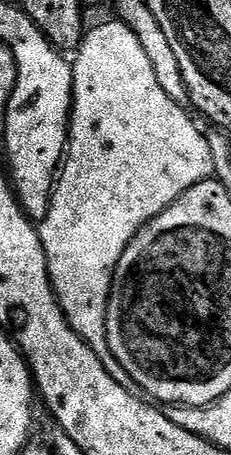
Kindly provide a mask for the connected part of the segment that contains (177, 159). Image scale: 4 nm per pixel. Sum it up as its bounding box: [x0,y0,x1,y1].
[42,21,213,357]

